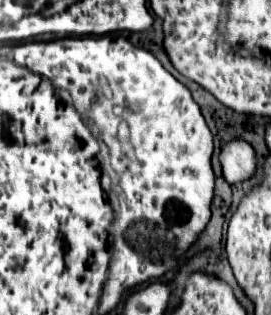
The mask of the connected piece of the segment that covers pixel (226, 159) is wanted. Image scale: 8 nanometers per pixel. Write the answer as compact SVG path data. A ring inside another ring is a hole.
M229 140L219 154L223 178L233 184L247 180L255 172L255 150L245 140Z

